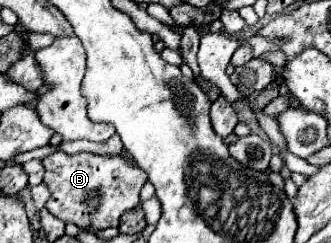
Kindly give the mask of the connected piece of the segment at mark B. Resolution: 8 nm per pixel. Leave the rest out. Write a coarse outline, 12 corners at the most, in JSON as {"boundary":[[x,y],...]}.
{"boundary":[[124,155],[42,159],[46,209],[118,227],[146,173]]}

